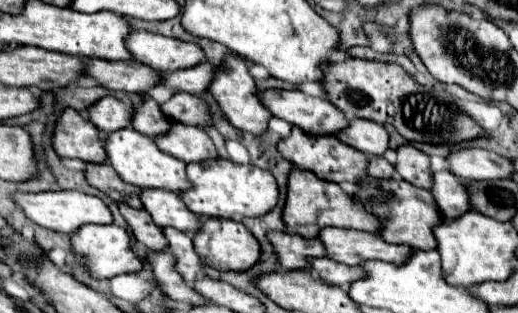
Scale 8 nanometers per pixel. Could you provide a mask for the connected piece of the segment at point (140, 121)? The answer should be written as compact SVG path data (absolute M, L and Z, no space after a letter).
M145 95L145 101L141 107L135 109L135 117L133 117L133 129L137 129L139 133L155 139L159 135L169 133L171 121L165 119L165 115L161 113L157 101L149 95Z

